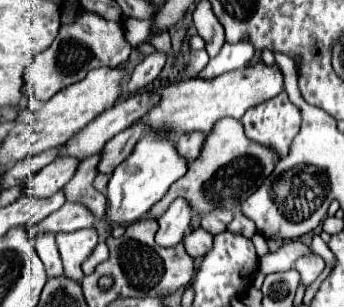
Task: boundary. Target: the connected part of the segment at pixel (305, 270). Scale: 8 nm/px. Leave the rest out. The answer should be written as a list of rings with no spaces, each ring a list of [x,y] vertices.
[[[308,255],[296,261],[296,271],[300,273],[300,285],[310,287],[318,275],[324,271],[324,261],[318,255]]]

